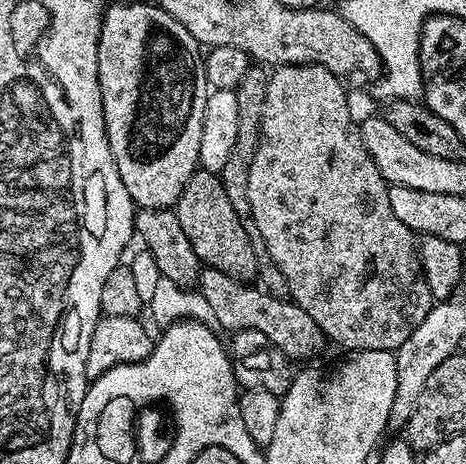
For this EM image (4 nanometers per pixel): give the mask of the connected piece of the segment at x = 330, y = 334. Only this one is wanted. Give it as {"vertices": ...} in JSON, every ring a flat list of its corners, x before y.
{"vertices":[[283,64,272,69,269,85,267,86,267,102,263,102,263,122,261,123,261,137,257,143,255,154,249,163,247,174,247,202,249,203,249,216,252,227,257,227,256,235,260,243,267,246,269,258,279,266,283,278,287,278,289,296,294,304,298,304,319,326,319,330,325,335,326,341,338,344,350,353,383,350,393,352,427,318,427,314,435,303,433,291,427,286,424,274,421,273,421,260,417,256,418,237,399,218,395,218,395,210,391,210,391,198,389,197,390,185,386,184,383,174,379,174,379,168,369,154,367,146,363,146,361,129,358,121,353,121,353,112,349,109,349,96,345,93,342,77,336,76,331,70,327,70,318,64]]}

